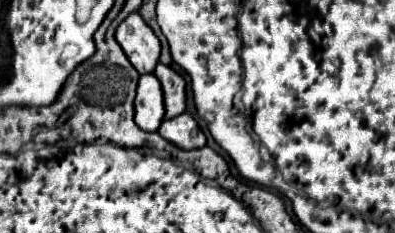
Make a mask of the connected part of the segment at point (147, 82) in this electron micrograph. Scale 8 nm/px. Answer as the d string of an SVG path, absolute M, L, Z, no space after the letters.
M153 73L141 75L135 97L135 123L143 131L157 131L163 121L163 93Z

